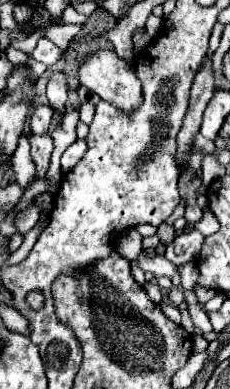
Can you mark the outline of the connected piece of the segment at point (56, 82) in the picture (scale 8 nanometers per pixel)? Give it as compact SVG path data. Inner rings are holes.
M57 71L49 77L47 99L49 99L53 109L59 109L61 113L65 113L65 101L67 101L67 77L65 77L65 73Z

